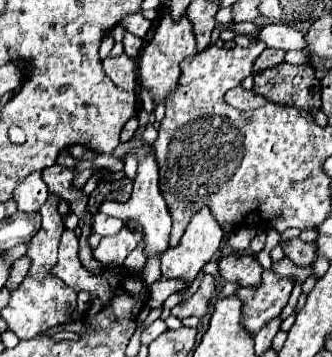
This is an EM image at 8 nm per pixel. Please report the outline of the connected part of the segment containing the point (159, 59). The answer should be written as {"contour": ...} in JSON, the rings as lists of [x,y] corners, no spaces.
{"contour":[[[169,16],[161,18],[157,22],[157,26],[155,26],[155,34],[153,34],[151,42],[147,44],[145,52],[139,58],[139,80],[141,80],[141,86],[151,90],[155,102],[163,102],[177,88],[179,64],[185,58],[189,58],[191,54],[197,54],[197,46],[195,46],[195,36],[193,36],[193,28],[189,24],[189,18],[181,16],[181,30]]]}

